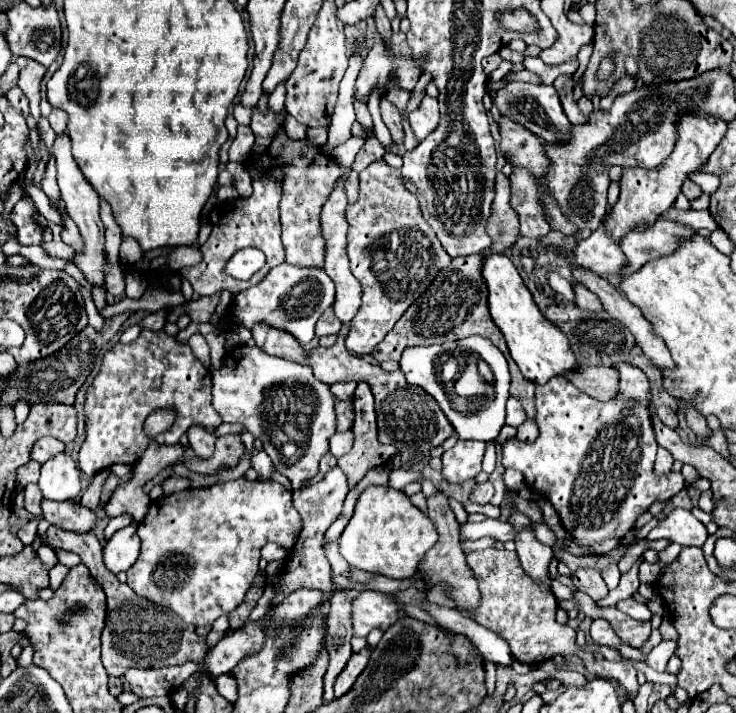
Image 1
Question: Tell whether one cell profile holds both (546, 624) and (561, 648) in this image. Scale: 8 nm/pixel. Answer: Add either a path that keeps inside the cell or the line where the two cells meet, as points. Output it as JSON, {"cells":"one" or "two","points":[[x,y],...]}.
{"cells":"one","points":[[559,636]]}

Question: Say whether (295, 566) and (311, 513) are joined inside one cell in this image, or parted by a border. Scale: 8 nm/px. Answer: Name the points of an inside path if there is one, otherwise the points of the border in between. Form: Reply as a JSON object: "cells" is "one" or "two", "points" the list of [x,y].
{"cells":"one","points":[[299,549]]}

